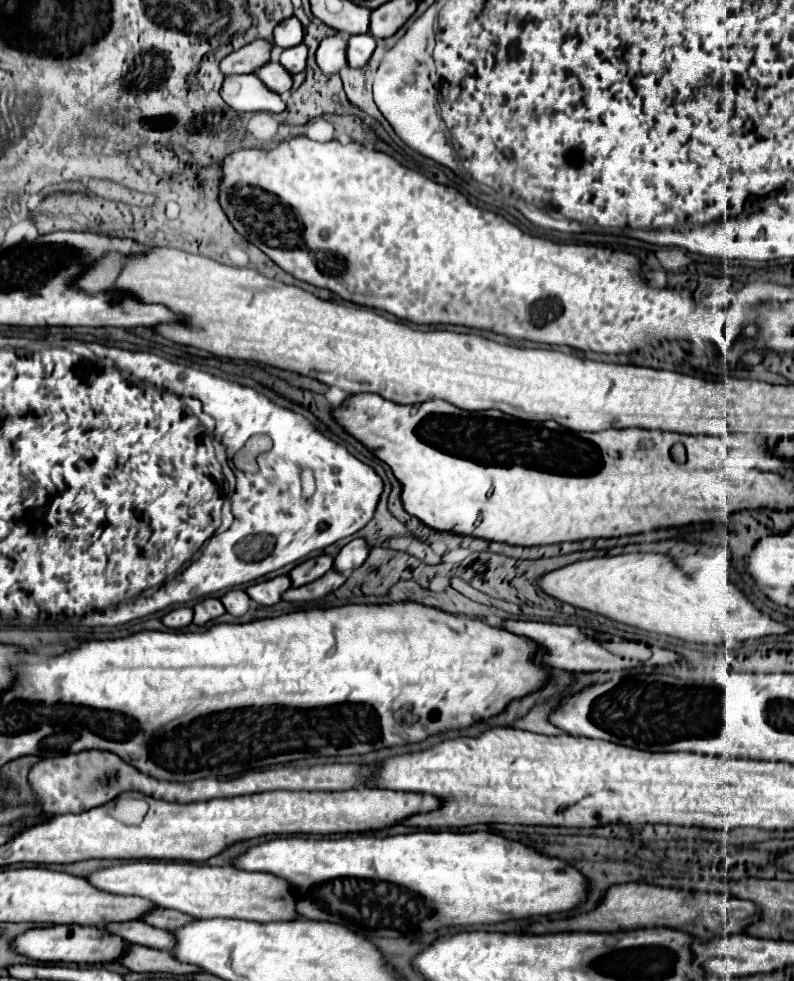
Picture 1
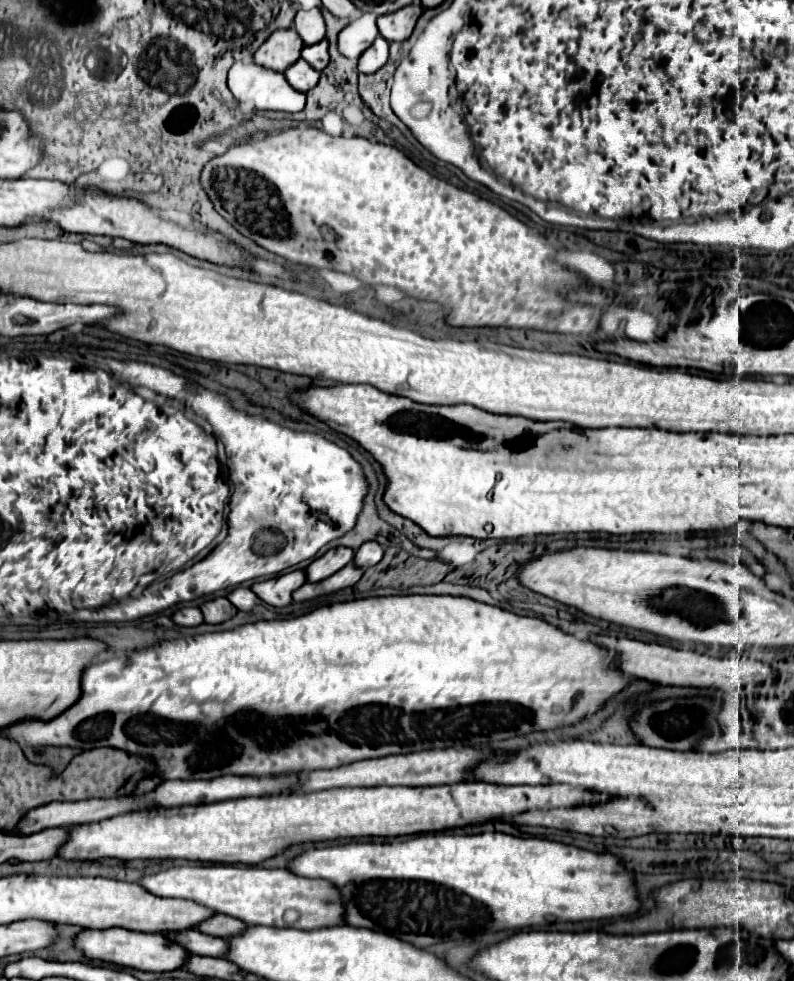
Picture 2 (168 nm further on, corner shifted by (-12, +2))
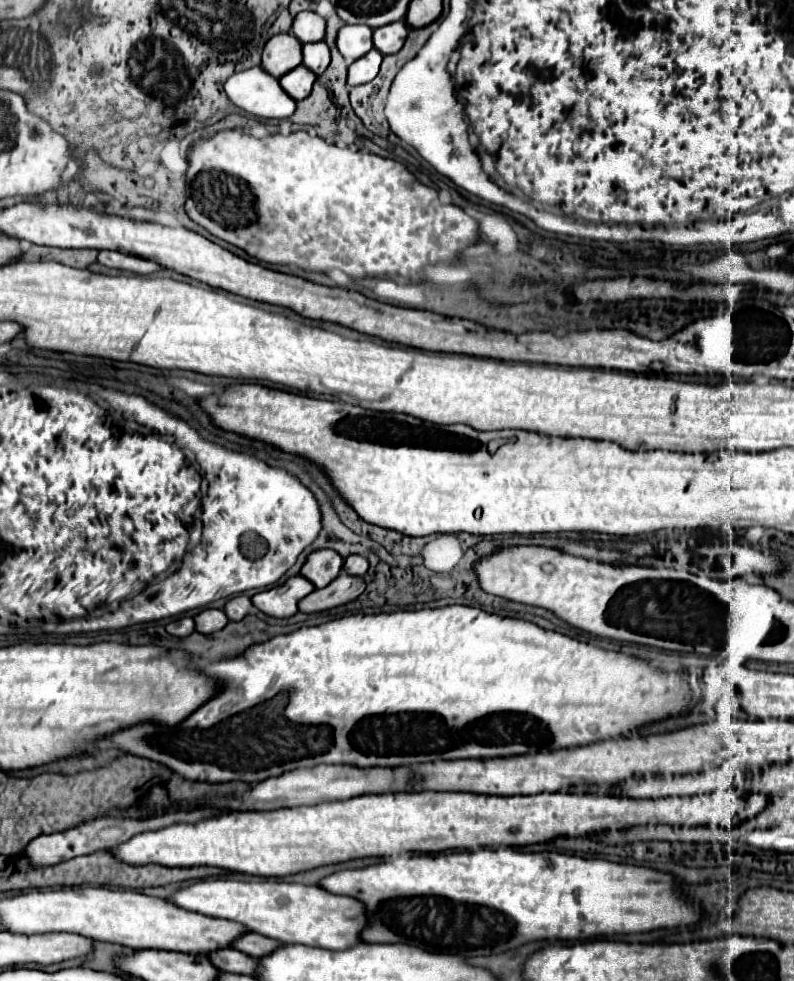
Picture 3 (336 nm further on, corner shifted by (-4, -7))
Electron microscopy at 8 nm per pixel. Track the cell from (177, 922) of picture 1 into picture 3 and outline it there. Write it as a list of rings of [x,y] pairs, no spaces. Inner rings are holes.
[[[246,933],[240,935],[236,941],[232,941],[232,947],[236,947],[238,951],[250,955],[250,957],[262,957],[268,955],[270,951],[274,951],[280,943],[266,939],[264,935],[256,935],[256,933]]]

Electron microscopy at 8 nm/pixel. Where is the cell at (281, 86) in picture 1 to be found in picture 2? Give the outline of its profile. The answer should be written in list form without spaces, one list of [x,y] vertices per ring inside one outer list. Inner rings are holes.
[[[298,60],[296,64],[292,64],[286,72],[284,72],[286,80],[290,82],[292,88],[296,88],[298,92],[308,92],[310,88],[314,88],[320,80],[320,72],[316,72],[306,60]]]

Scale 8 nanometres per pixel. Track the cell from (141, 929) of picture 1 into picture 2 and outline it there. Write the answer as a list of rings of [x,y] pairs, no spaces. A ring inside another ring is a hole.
[[[184,930],[184,932],[174,932],[168,934],[168,938],[176,940],[180,946],[188,948],[190,954],[198,956],[216,956],[216,958],[226,958],[228,956],[228,940],[226,938],[216,938],[202,934],[198,930]]]

